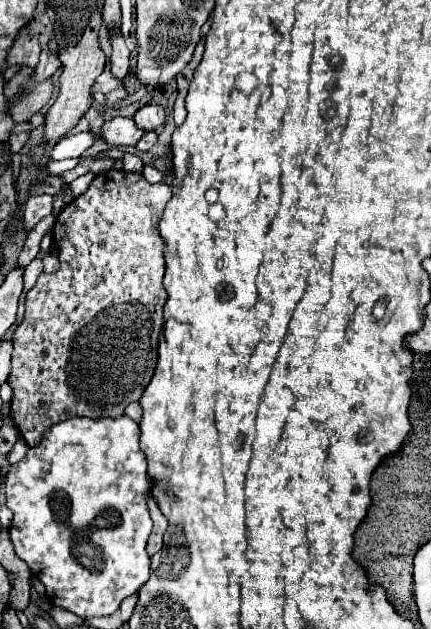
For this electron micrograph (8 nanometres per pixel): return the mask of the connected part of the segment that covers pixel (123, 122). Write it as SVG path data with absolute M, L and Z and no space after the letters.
M112 118L104 122L100 138L110 146L136 146L136 142L144 136L132 118Z

